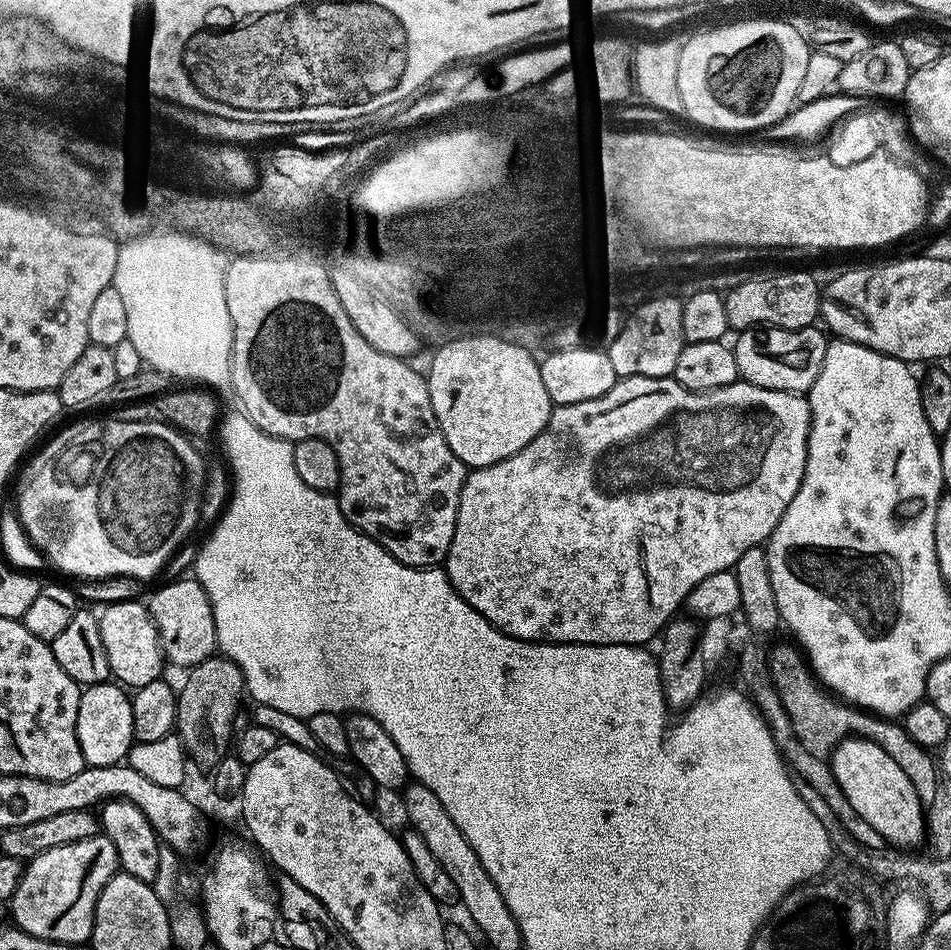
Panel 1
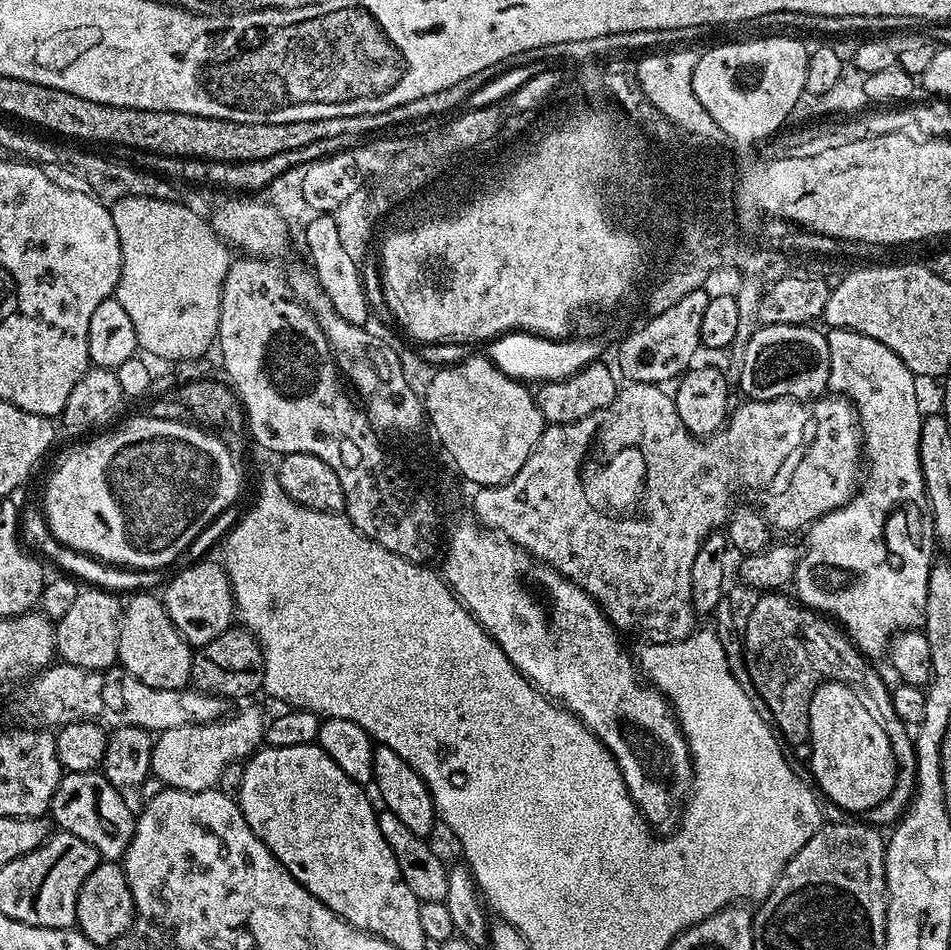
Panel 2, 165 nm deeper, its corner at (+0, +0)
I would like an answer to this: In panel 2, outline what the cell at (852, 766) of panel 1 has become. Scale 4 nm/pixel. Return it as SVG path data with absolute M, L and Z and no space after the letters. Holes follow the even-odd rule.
M833 680L818 685L809 714L811 779L814 784L816 779L815 787L845 813L863 814L878 806L896 785L896 762L889 733L857 689Z

